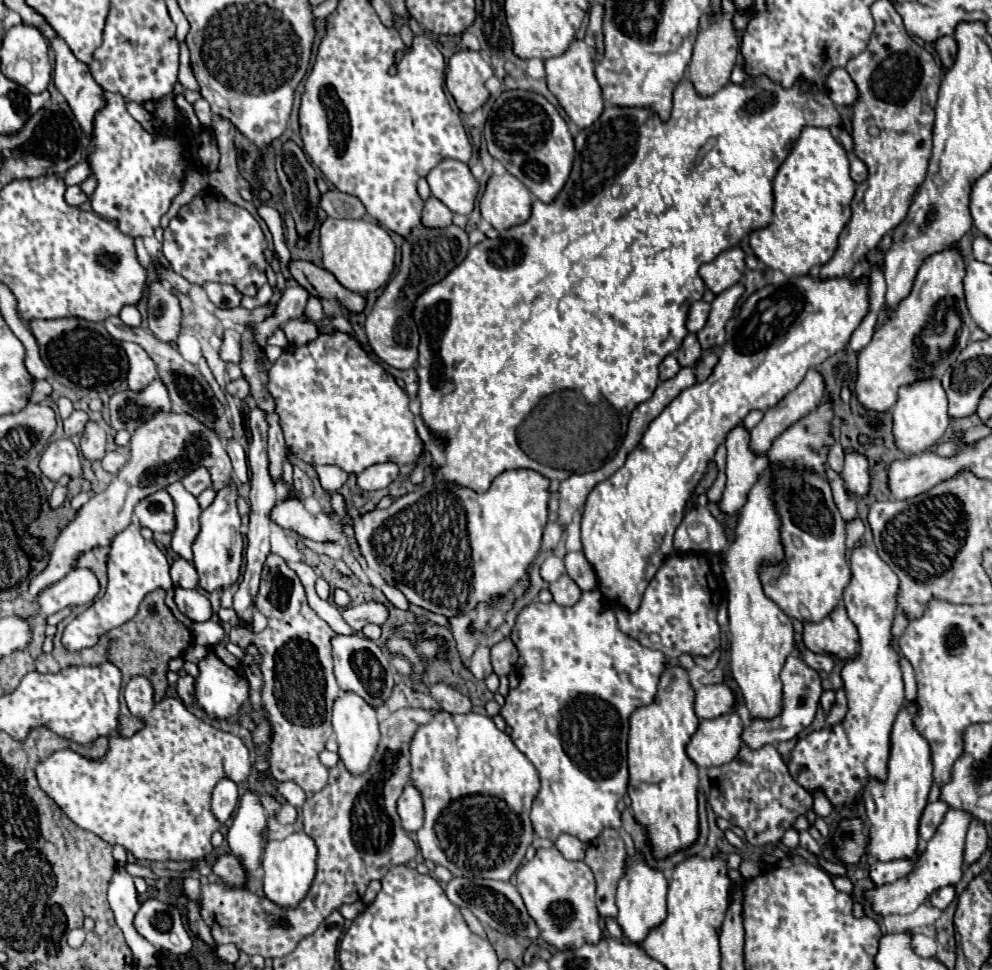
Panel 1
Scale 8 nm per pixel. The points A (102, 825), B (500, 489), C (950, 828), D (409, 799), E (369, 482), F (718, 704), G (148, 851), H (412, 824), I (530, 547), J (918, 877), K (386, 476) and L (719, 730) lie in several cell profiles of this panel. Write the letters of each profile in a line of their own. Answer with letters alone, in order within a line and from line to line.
A G
B I
C J
D H
E K
F
L

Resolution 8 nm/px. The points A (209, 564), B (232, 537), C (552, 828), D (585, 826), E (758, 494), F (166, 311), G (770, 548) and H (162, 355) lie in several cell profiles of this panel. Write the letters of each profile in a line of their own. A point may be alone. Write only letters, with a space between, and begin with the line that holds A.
A B
C D
E G
F
H

